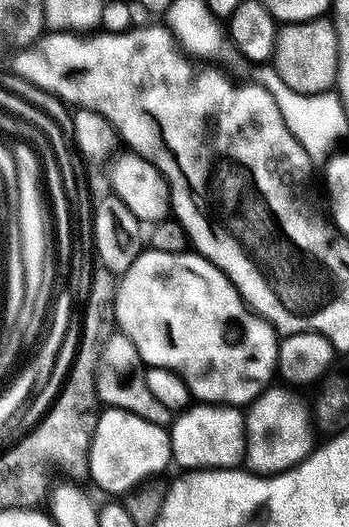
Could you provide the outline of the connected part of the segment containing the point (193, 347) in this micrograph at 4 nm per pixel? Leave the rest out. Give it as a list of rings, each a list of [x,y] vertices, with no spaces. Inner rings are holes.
[[[143,250],[142,254],[136,257],[136,261],[130,263],[130,268],[117,280],[114,296],[114,317],[121,334],[127,335],[132,341],[132,345],[136,345],[146,367],[163,367],[169,371],[175,371],[188,385],[191,396],[203,404],[229,405],[241,408],[243,405],[249,405],[257,395],[262,394],[267,387],[271,386],[272,380],[275,378],[278,365],[279,336],[265,319],[254,314],[246,306],[245,301],[240,297],[240,293],[232,285],[232,281],[228,281],[226,274],[220,269],[216,269],[216,265],[212,265],[204,256],[197,253],[191,253],[189,250],[177,251],[176,253]]]

